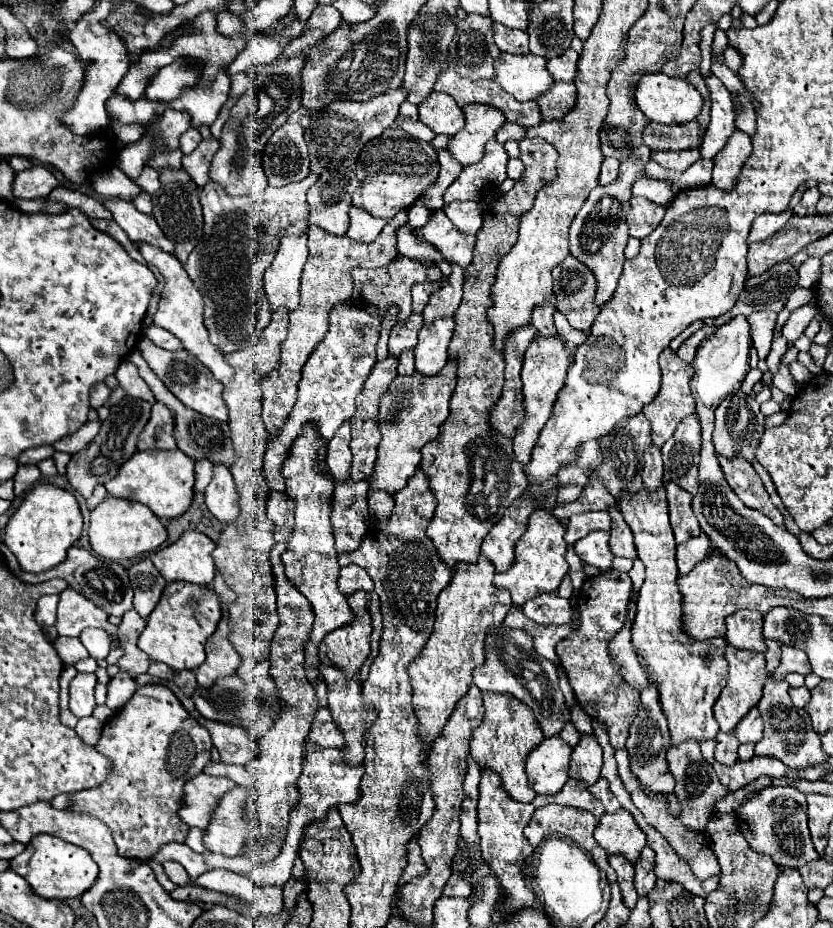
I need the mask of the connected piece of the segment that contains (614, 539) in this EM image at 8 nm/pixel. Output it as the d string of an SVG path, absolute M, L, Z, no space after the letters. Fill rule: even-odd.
M618 508L614 510L608 510L614 524L612 524L612 530L610 530L610 546L612 546L612 552L616 556L624 556L624 558L636 558L636 548L634 548L634 540L632 540L632 530L630 526L624 522L622 514Z

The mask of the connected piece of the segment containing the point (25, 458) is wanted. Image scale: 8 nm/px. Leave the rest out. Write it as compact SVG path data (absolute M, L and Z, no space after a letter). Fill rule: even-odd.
M38 446L38 448L30 448L26 450L24 454L20 454L18 462L20 464L38 464L40 460L46 460L46 458L52 458L54 454L54 446Z

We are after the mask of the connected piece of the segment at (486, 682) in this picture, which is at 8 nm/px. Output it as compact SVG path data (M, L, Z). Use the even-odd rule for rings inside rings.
M502 626L490 630L486 636L486 662L482 668L474 670L474 684L482 692L510 694L526 704L534 712L536 722L540 724L546 738L556 736L562 726L570 722L570 710L558 688L556 666L534 654L534 646L530 646L530 638L526 638L522 630L504 630Z

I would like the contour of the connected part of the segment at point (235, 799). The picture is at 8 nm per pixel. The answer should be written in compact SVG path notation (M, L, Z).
M236 788L226 792L212 812L210 824L204 832L204 846L208 852L236 856L246 844L246 822L242 818L242 802L246 790Z

